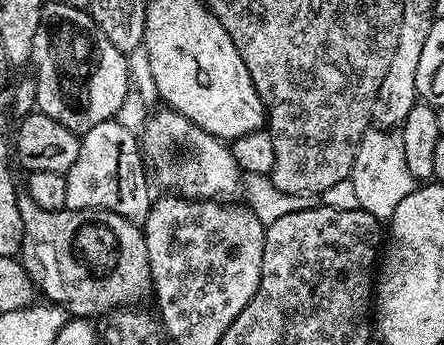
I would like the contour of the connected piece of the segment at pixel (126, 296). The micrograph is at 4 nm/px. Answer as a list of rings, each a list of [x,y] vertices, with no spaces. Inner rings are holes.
[[[25,194],[19,195],[22,223],[20,263],[29,274],[35,289],[54,304],[63,304],[74,318],[97,318],[113,308],[137,305],[142,295],[151,291],[150,263],[143,229],[128,222],[120,214],[99,208],[61,208],[59,212],[40,210]]]

